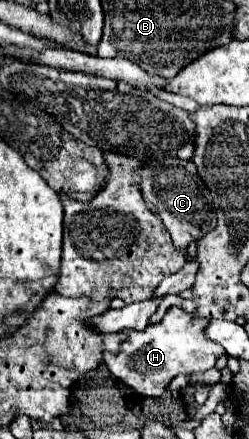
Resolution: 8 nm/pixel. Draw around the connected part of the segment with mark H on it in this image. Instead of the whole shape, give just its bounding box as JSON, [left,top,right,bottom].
[104,307,226,397]

